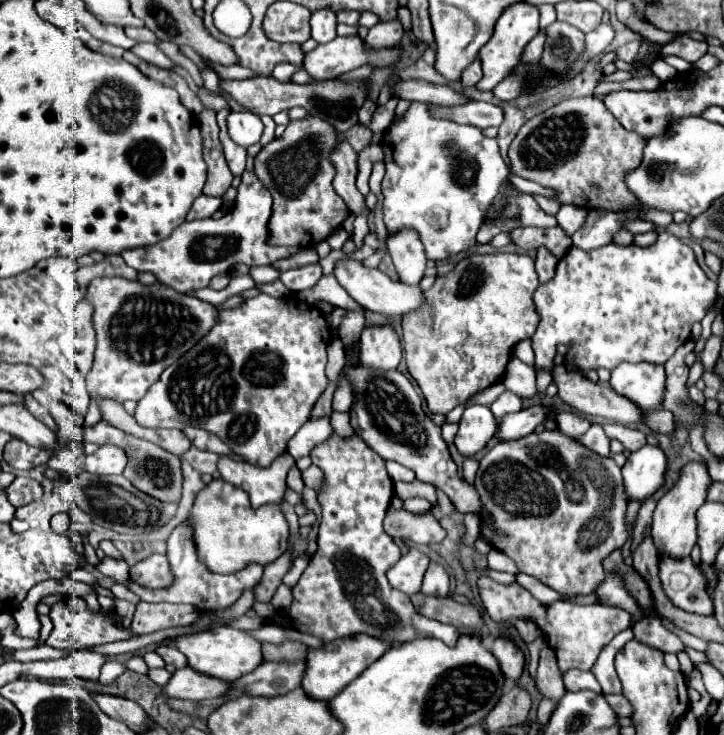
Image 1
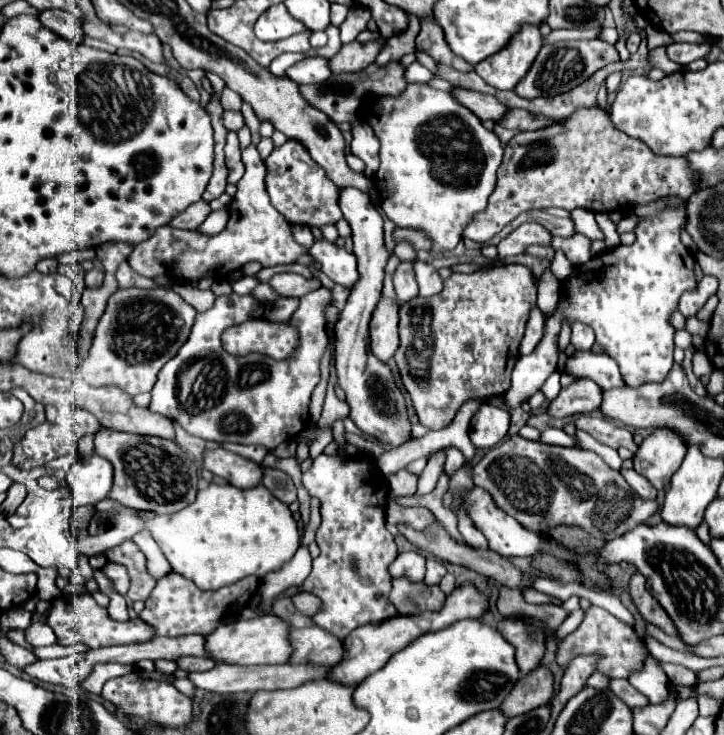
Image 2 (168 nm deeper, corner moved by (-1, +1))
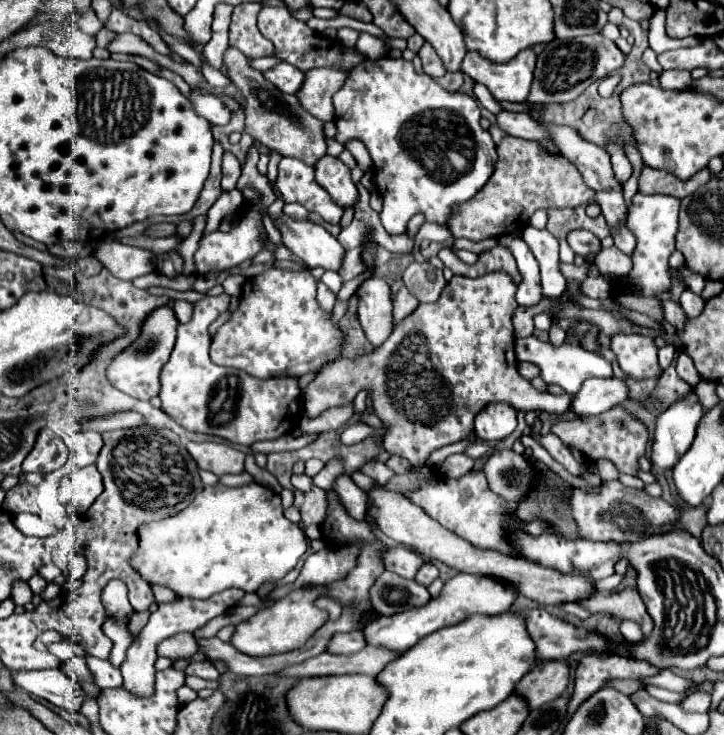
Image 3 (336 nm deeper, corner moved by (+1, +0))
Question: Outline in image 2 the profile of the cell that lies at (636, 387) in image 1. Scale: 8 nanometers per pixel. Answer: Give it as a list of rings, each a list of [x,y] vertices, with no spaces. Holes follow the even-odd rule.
[[[577,351],[571,359],[567,359],[565,369],[577,377],[589,377],[599,387],[601,385],[617,385],[625,387],[625,381],[619,373],[617,361],[613,361],[605,353],[593,353],[593,351]]]

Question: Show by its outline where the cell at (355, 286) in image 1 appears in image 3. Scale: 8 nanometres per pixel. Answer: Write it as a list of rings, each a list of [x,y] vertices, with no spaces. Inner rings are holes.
[[[285,212],[273,222],[281,234],[281,242],[299,258],[305,266],[321,266],[325,270],[339,270],[345,258],[343,246],[321,224],[309,218],[297,220]]]

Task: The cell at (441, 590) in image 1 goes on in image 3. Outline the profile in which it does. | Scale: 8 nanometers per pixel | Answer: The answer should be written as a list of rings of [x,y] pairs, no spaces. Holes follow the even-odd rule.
[[[425,562],[419,570],[417,570],[417,576],[415,576],[415,582],[419,582],[421,586],[429,586],[435,578],[439,576],[439,570],[435,568],[435,564],[431,562]]]

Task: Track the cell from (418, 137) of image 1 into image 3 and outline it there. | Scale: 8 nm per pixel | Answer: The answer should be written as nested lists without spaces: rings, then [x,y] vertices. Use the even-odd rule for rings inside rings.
[[[379,58],[379,60],[365,60],[363,64],[359,64],[357,68],[353,68],[349,74],[347,74],[347,80],[345,84],[341,86],[341,90],[337,90],[333,94],[333,108],[335,108],[335,128],[337,128],[337,134],[335,134],[335,140],[339,144],[347,144],[349,140],[361,140],[365,144],[365,148],[369,150],[371,158],[373,158],[373,164],[375,164],[375,184],[377,184],[377,190],[381,192],[381,198],[383,198],[383,210],[381,210],[381,224],[383,228],[389,232],[389,234],[405,234],[405,228],[407,228],[407,222],[411,220],[413,214],[417,212],[423,212],[425,214],[425,220],[427,222],[433,222],[433,224],[439,224],[439,226],[445,226],[447,224],[447,218],[451,216],[451,208],[459,202],[465,202],[469,200],[471,196],[475,196],[475,192],[479,192],[479,188],[483,188],[483,184],[491,178],[491,172],[493,172],[493,166],[495,166],[495,144],[491,140],[491,134],[487,130],[481,128],[479,124],[479,104],[477,100],[473,100],[471,96],[463,94],[463,92],[449,92],[445,88],[441,88],[435,80],[431,80],[431,76],[427,74],[419,74],[415,72],[413,64],[403,60],[403,58]]]

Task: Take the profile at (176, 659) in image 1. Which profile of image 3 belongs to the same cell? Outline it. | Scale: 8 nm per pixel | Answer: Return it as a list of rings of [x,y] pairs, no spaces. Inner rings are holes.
[[[191,662],[187,666],[187,674],[199,676],[203,680],[217,680],[219,678],[219,672],[215,670],[215,666],[211,662]]]

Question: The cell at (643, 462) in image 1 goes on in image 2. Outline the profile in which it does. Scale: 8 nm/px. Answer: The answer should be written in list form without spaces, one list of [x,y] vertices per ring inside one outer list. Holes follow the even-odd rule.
[[[653,431],[637,449],[635,457],[633,457],[633,469],[643,475],[645,479],[649,479],[649,483],[661,491],[667,487],[669,479],[673,477],[673,473],[679,469],[683,457],[685,457],[685,443],[681,439],[681,435],[673,435],[673,431]]]

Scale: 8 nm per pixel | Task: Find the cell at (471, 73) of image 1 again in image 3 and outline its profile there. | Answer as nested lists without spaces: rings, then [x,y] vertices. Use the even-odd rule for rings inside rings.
[[[425,44],[425,46],[419,50],[419,56],[421,56],[421,60],[423,60],[423,72],[425,72],[425,74],[429,74],[431,78],[441,78],[441,76],[445,76],[443,64],[441,64],[437,52],[431,48],[431,44]]]

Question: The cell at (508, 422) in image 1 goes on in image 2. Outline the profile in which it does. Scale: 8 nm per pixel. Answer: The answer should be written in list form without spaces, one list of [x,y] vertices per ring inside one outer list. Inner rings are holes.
[[[579,379],[567,389],[561,389],[559,397],[547,405],[545,413],[561,419],[575,413],[597,411],[599,403],[601,403],[601,389],[591,379]]]

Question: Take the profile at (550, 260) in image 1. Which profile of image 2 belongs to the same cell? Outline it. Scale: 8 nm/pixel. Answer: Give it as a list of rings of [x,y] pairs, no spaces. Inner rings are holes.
[[[547,269],[541,277],[539,277],[539,295],[537,295],[537,307],[545,313],[551,315],[555,311],[559,299],[559,281],[553,275],[551,269]]]

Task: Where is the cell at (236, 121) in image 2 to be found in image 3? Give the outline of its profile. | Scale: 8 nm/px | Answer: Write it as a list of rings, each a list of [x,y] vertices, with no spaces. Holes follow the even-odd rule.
[[[191,88],[189,102],[191,102],[191,108],[195,110],[195,114],[203,116],[211,124],[227,124],[231,118],[231,112],[223,104],[223,100],[213,96],[213,94],[207,94],[203,90]]]

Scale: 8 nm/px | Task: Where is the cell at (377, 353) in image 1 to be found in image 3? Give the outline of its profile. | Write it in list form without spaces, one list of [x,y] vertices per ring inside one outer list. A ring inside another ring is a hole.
[[[371,276],[357,288],[357,318],[373,346],[383,344],[393,330],[391,320],[391,290],[389,284]]]

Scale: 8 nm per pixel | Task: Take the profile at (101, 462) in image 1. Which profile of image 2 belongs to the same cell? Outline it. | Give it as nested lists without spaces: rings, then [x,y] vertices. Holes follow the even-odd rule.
[[[93,453],[89,459],[75,463],[65,481],[73,493],[75,505],[95,505],[109,495],[113,485],[113,465],[105,457]]]

